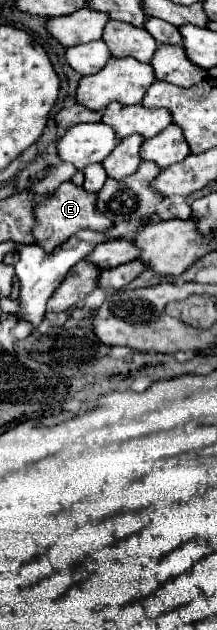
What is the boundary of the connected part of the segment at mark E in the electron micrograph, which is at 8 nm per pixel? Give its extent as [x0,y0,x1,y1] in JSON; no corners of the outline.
[33,182,113,250]

